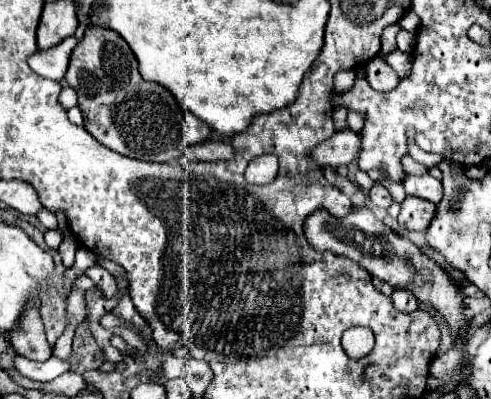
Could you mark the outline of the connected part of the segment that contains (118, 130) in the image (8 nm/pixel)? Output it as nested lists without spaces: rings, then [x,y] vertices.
[[[89,26],[85,30],[85,38],[77,44],[71,54],[69,70],[65,80],[71,88],[75,88],[79,96],[79,108],[85,118],[85,128],[107,148],[147,162],[173,162],[181,152],[181,138],[183,138],[183,116],[185,110],[179,106],[175,96],[155,82],[145,82],[137,70],[137,58],[127,46],[127,42],[115,34],[113,30]]]

